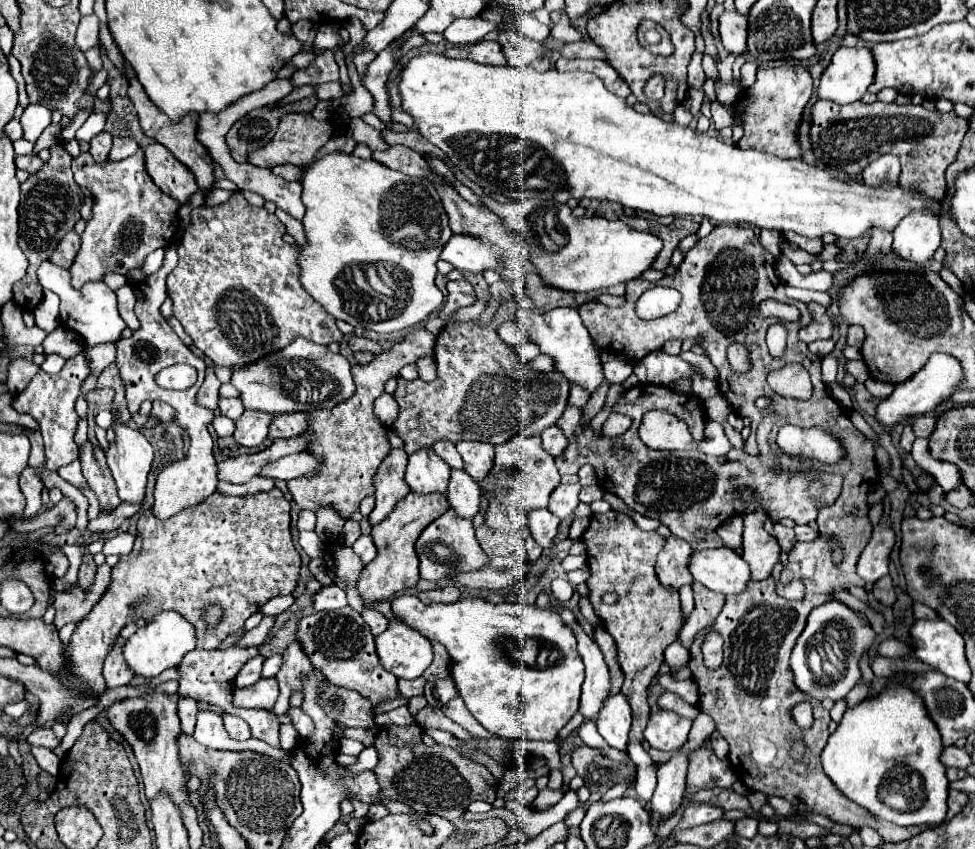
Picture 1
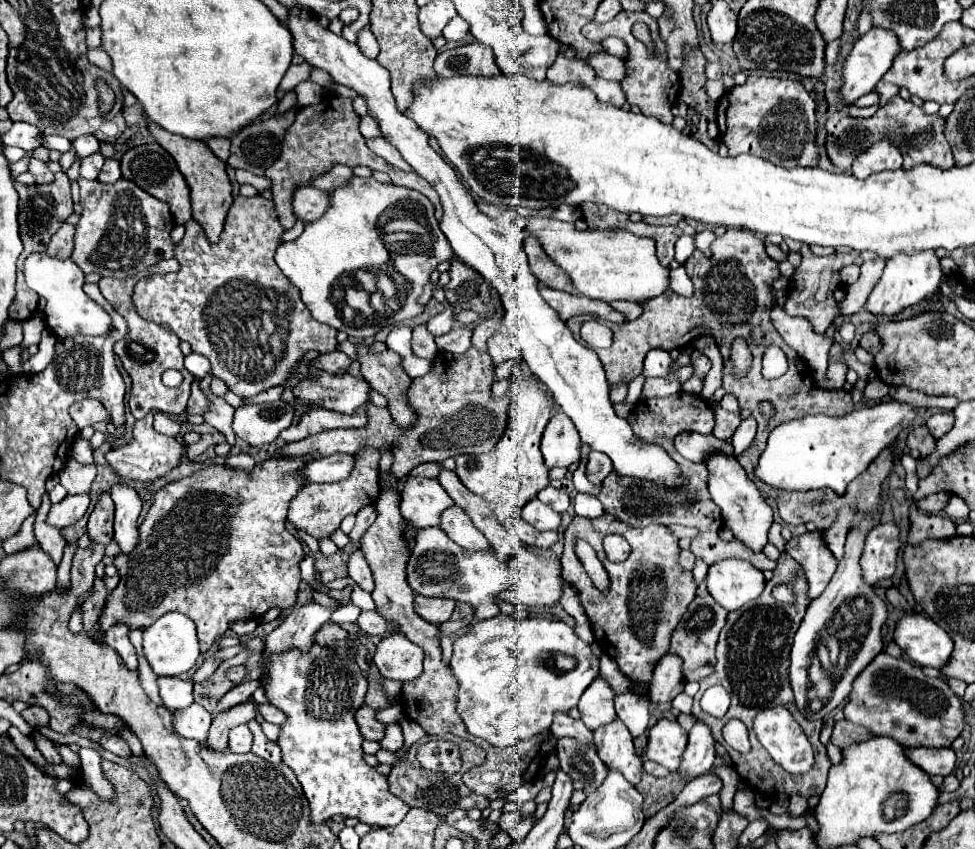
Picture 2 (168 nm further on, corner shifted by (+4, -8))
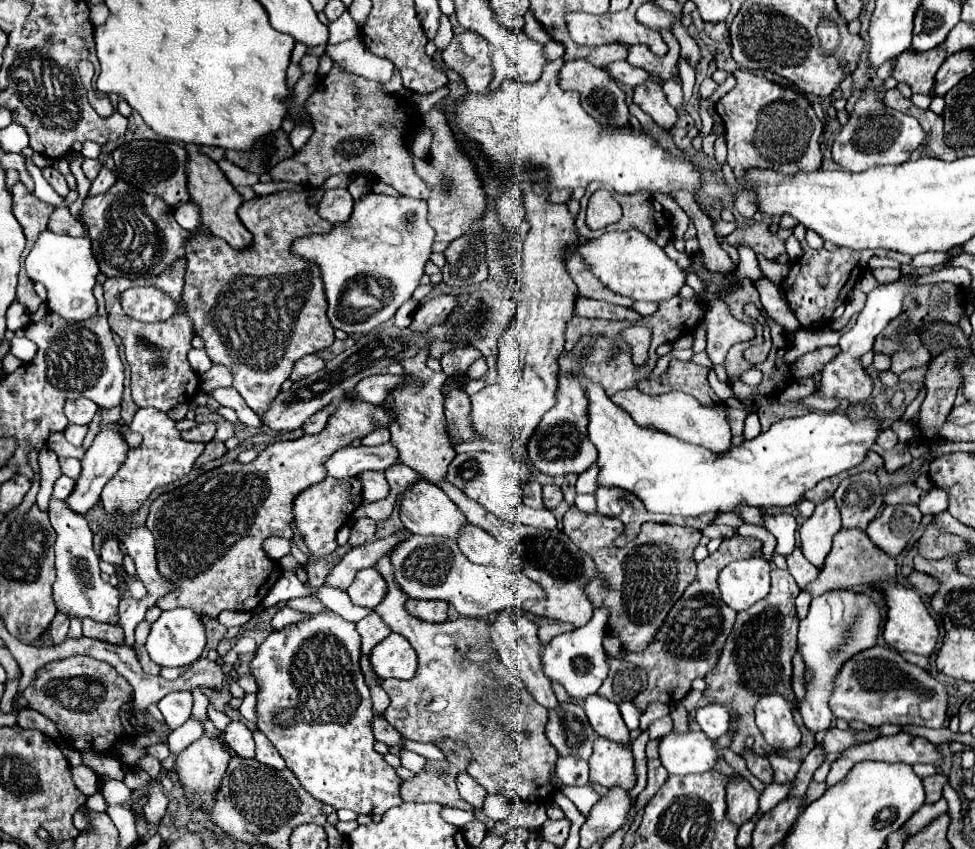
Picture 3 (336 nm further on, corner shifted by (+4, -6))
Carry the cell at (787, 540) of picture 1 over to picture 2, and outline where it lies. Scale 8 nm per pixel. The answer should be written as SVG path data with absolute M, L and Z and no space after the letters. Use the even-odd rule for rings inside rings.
M813 530L801 536L793 536L785 544L787 554L791 554L803 568L807 568L807 580L811 588L819 588L819 594L827 588L831 576L835 574L837 562L833 554L825 548L821 540L821 530Z

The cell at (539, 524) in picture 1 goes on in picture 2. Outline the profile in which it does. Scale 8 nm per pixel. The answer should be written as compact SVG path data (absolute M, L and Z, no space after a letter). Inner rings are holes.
M533 498L525 510L521 512L524 520L529 524L533 524L535 530L557 530L561 524L561 516L553 510L549 510L549 506L541 504L537 498Z

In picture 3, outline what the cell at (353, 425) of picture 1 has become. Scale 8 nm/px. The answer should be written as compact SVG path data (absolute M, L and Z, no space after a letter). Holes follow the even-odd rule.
M325 478L323 482L303 490L295 498L295 522L297 530L303 534L303 540L309 548L309 562L319 560L335 552L337 548L337 530L347 524L353 516L353 512L359 508L363 496L361 496L361 482L357 478L347 478L347 480L335 480L335 478Z

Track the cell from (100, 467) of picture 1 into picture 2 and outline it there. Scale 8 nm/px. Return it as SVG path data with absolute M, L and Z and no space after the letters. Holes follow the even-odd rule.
M103 492L99 496L99 502L95 504L95 508L89 516L89 524L87 524L87 532L93 542L109 544L113 540L113 514L115 514L113 500L111 500L109 492Z

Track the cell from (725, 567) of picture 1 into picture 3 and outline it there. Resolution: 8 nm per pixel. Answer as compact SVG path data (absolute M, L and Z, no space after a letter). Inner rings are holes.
M763 558L739 560L725 566L719 574L719 590L729 608L741 612L769 594L769 564Z

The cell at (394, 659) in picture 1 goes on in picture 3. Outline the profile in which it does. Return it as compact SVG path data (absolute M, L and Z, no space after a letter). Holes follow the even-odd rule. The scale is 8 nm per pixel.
M391 634L379 642L373 648L369 660L381 678L411 680L417 672L417 654L401 634Z

